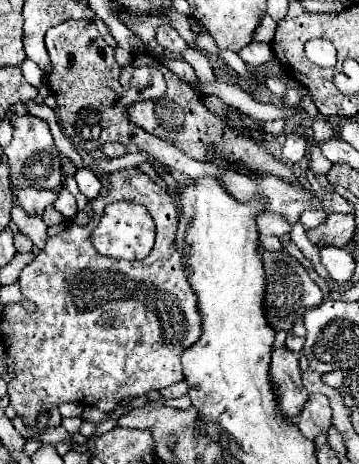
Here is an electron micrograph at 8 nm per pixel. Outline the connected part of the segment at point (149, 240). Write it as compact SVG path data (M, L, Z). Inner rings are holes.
M123 201L121 203L111 203L111 205L105 207L101 223L93 231L91 239L93 239L95 249L101 255L135 261L135 259L147 257L149 251L153 249L155 223L153 223L153 217L147 213L147 209L143 205L139 205L139 203L123 203Z

